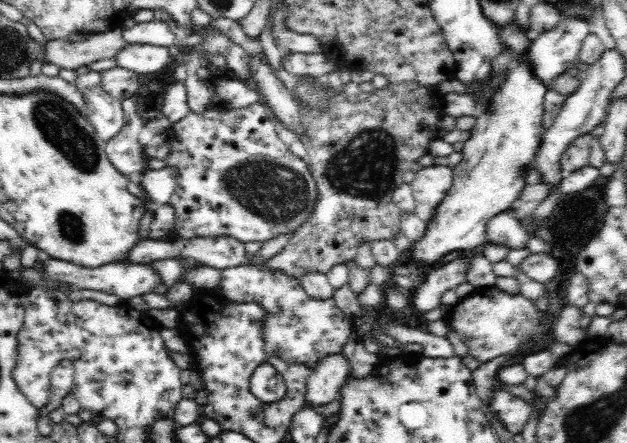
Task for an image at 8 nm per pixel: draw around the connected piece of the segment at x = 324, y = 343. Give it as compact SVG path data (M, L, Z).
M239 265L222 270L219 285L224 296L235 303L260 304L268 317L264 322L264 347L269 355L285 361L303 363L313 368L331 354L342 352L349 336L354 334L354 323L335 305L333 299L317 300L309 297L300 280L285 273L275 273L263 265Z

